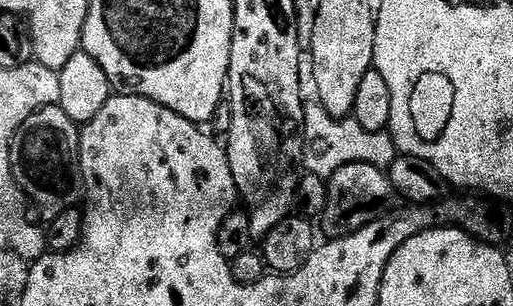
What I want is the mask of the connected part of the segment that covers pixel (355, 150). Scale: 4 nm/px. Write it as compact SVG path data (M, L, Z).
M318 104L308 105L305 109L303 125L303 166L310 173L327 180L343 165L354 162L388 168L395 160L395 142L387 132L365 132L354 117L335 118Z

